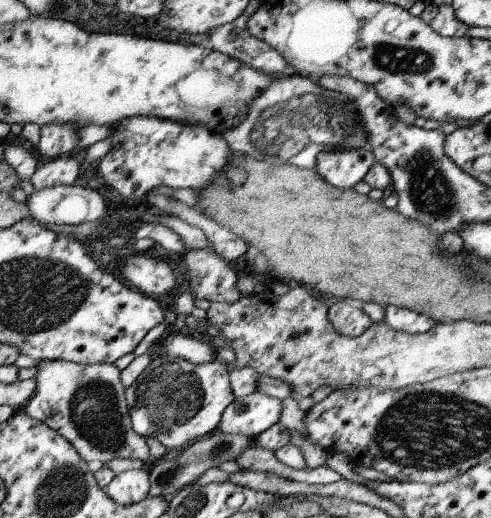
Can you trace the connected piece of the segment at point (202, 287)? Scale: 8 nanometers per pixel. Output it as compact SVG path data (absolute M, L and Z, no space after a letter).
M205 246L201 250L189 250L183 256L189 270L187 292L193 296L193 300L205 300L209 304L231 304L239 300L235 288L237 272L233 264L215 254L211 246Z

